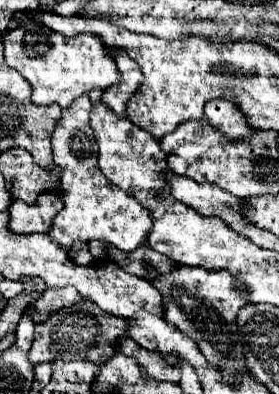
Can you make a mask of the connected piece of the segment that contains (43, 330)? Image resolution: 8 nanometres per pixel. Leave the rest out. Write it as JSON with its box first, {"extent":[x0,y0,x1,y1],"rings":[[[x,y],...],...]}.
{"extent":[29,298,127,366],"rings":[[[81,298],[79,304],[63,308],[63,312],[55,312],[49,316],[47,322],[35,324],[35,340],[29,350],[29,360],[31,364],[41,364],[41,362],[55,362],[55,360],[91,360],[95,366],[103,366],[111,356],[117,354],[117,340],[127,332],[127,320],[119,320],[119,316],[107,316],[93,300]]]}

